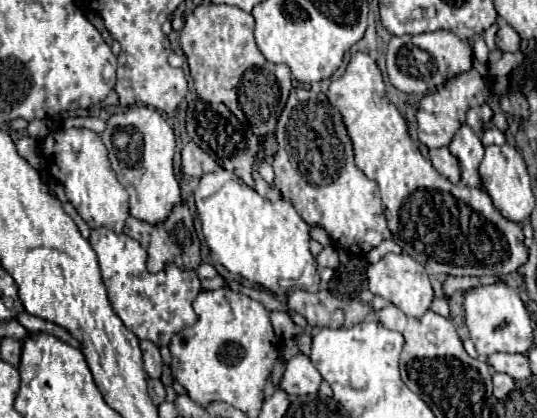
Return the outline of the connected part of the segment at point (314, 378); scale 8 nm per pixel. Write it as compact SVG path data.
M298 352L294 358L288 360L280 388L288 394L316 394L320 382L322 376L318 374L310 356Z

